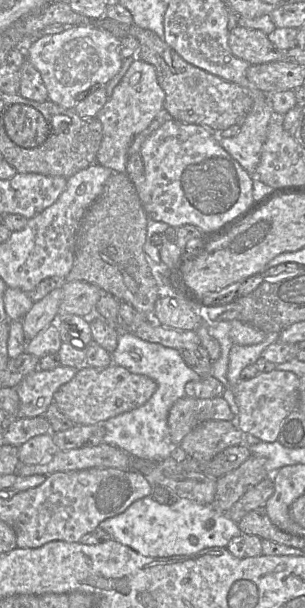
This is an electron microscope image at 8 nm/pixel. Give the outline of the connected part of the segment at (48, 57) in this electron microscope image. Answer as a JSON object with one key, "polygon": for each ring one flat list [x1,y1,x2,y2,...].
{"polygon":[[91,24,69,26,61,33,40,36,32,41,24,51,27,60,40,72,49,100,66,109,74,109,87,93,97,87,105,86,120,71,123,63,120,54,120,39]]}

